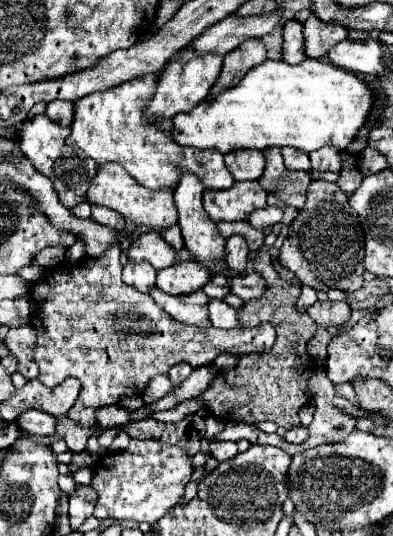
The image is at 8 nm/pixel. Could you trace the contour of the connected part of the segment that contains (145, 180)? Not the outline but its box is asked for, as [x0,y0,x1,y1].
[67,73,235,189]

